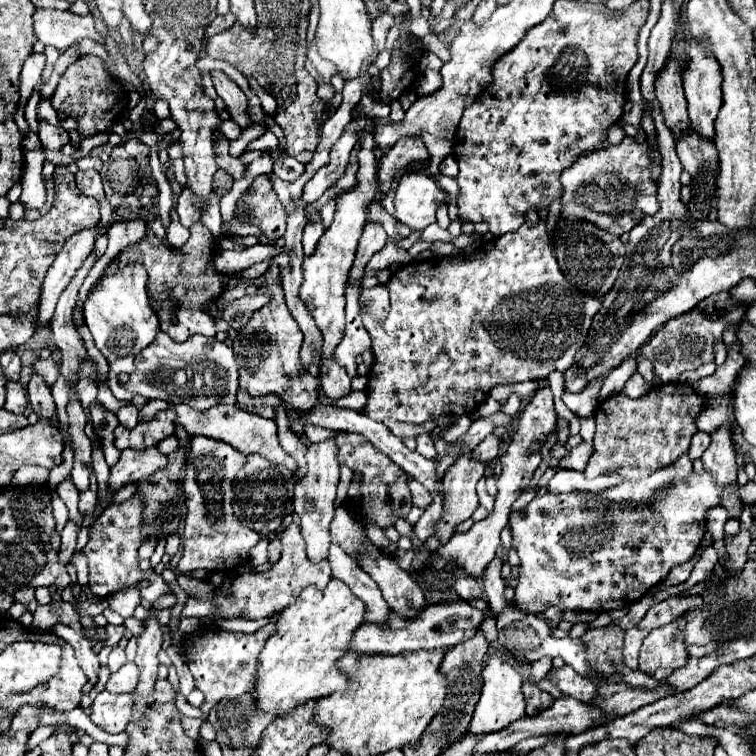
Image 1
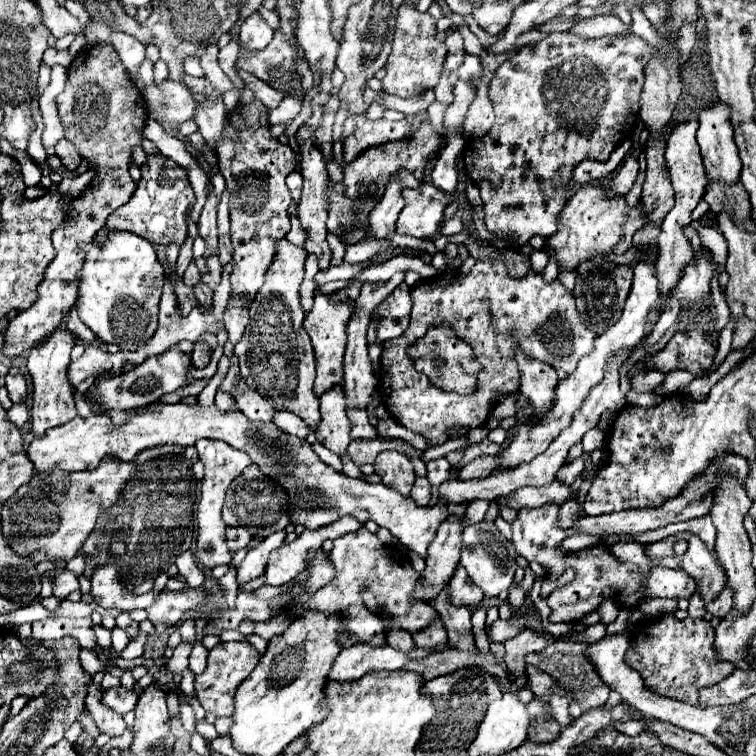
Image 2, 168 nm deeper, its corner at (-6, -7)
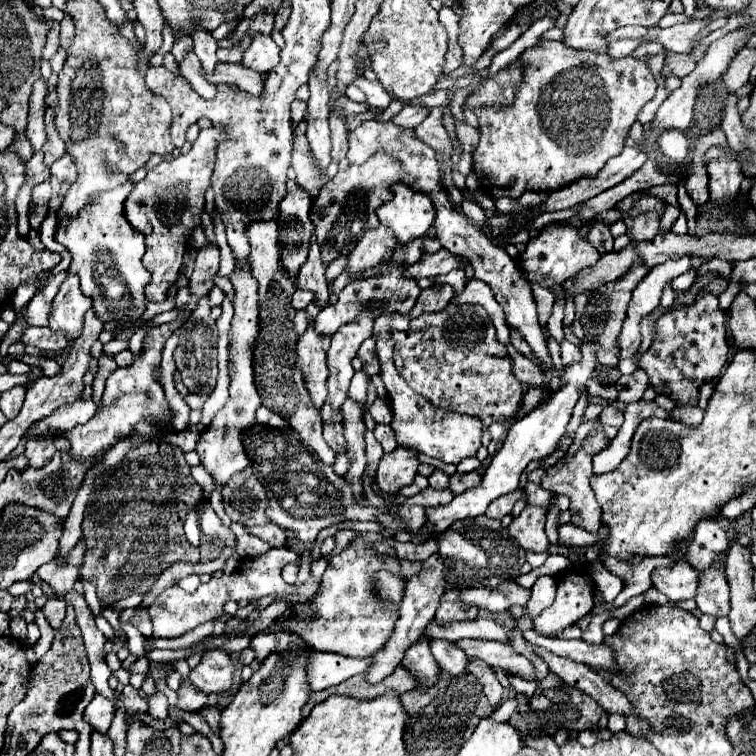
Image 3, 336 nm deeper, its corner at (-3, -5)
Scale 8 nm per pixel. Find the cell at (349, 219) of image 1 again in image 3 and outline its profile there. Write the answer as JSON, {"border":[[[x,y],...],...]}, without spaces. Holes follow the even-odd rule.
{"border":[[[308,324],[308,330],[296,344],[296,368],[304,374],[304,384],[310,392],[314,406],[320,410],[326,396],[326,380],[328,380],[328,366],[326,366],[326,352],[330,346],[328,336],[318,336],[314,332],[314,324]]]}

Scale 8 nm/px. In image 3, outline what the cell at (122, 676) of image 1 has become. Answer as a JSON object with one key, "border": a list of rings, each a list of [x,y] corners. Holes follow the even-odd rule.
{"border":[[[96,694],[94,700],[84,710],[84,722],[88,722],[90,728],[100,732],[100,734],[108,732],[108,728],[112,724],[112,718],[114,718],[112,702],[108,698],[100,696],[100,694]]]}

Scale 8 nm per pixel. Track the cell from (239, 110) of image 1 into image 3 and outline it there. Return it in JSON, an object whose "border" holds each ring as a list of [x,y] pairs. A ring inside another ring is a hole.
{"border":[[[196,26],[196,30],[192,30],[190,36],[192,36],[192,40],[194,40],[194,52],[196,52],[196,56],[200,58],[202,68],[208,70],[208,72],[212,72],[212,68],[218,64],[218,58],[216,58],[218,44],[216,44],[216,40],[212,38],[210,32],[200,30],[198,26]]]}

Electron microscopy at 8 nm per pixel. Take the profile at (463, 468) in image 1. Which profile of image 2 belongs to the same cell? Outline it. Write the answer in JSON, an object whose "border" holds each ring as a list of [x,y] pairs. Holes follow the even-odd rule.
{"border":[[[447,516],[447,520],[439,526],[435,540],[429,546],[427,556],[427,568],[423,570],[417,588],[415,598],[417,600],[431,600],[435,598],[443,584],[449,582],[457,562],[459,562],[459,550],[461,550],[461,532],[467,526],[465,516]]]}

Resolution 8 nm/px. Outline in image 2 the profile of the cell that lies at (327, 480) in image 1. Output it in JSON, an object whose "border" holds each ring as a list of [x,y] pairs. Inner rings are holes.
{"border":[[[343,382],[335,384],[321,396],[321,424],[315,436],[319,444],[337,456],[345,456],[351,442],[351,424],[345,416],[345,406]]]}

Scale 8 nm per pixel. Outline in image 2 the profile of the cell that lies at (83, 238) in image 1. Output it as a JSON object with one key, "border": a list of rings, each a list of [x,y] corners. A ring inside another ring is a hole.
{"border":[[[155,152],[155,154],[147,154],[147,162],[141,166],[141,180],[131,196],[131,200],[127,204],[123,204],[121,208],[117,208],[105,222],[105,226],[95,234],[93,242],[103,246],[109,232],[111,230],[127,230],[133,234],[143,236],[149,242],[159,242],[161,246],[167,246],[171,242],[175,244],[183,244],[187,238],[187,222],[185,222],[185,212],[187,206],[195,202],[193,196],[193,188],[191,184],[161,184],[165,182],[165,170],[167,168],[175,168],[177,164],[173,160],[169,160],[167,156]]]}

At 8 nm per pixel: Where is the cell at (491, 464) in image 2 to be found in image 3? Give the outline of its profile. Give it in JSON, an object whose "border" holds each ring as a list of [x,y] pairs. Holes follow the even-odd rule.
{"border":[[[470,472],[470,474],[454,474],[454,476],[450,476],[450,490],[452,490],[452,494],[462,494],[464,490],[468,490],[468,488],[472,488],[472,486],[476,486],[478,482],[480,482],[480,478],[482,478],[482,474],[480,472]]]}

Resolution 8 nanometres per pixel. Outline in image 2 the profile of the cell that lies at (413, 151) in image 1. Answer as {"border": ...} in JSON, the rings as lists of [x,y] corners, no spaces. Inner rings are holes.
{"border":[[[407,170],[397,172],[387,182],[387,188],[385,188],[385,194],[383,194],[381,202],[371,210],[371,218],[369,218],[371,232],[375,234],[375,238],[391,240],[395,246],[419,248],[419,250],[425,250],[429,254],[435,254],[437,248],[435,248],[433,240],[417,240],[417,238],[411,238],[411,236],[397,234],[397,230],[395,230],[397,216],[399,216],[399,212],[405,204],[403,196],[401,196],[403,188],[419,188],[419,180]]]}

